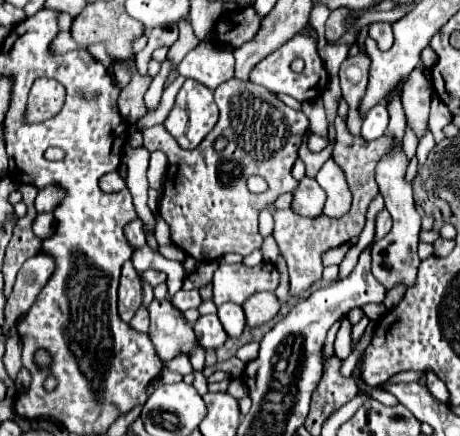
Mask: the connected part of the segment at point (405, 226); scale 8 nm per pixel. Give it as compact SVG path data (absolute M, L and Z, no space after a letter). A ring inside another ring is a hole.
M393 138L391 150L379 160L379 164L375 168L375 180L377 180L379 192L385 200L385 208L393 216L393 228L383 240L377 240L377 242L371 244L373 274L387 290L393 288L399 282L405 282L407 286L413 286L415 276L417 276L417 266L421 262L419 256L417 256L417 240L419 240L417 236L419 236L419 230L421 230L421 216L417 214L415 204L413 204L411 184L405 180L407 166L409 166L409 158L403 152L403 142Z

